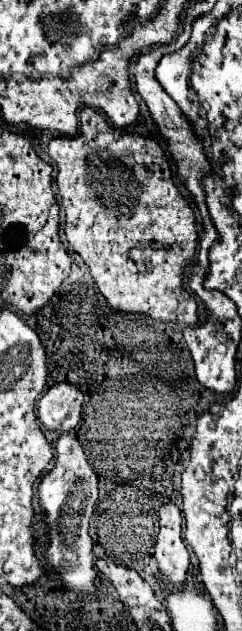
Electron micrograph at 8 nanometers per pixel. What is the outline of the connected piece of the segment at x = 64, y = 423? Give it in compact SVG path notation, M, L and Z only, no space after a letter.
M68 382L52 386L46 396L40 398L38 418L40 422L56 434L74 434L80 422L82 392Z

